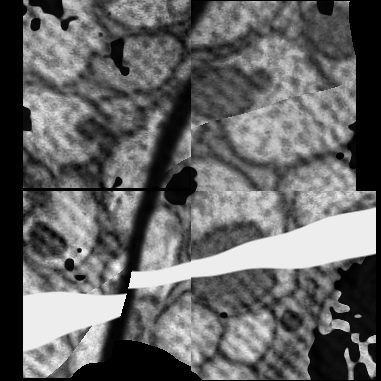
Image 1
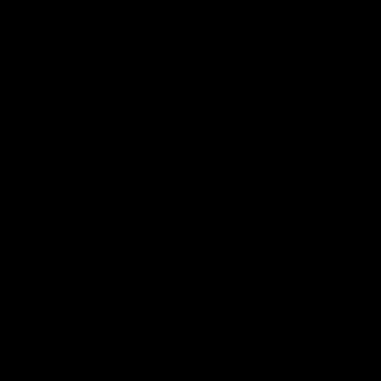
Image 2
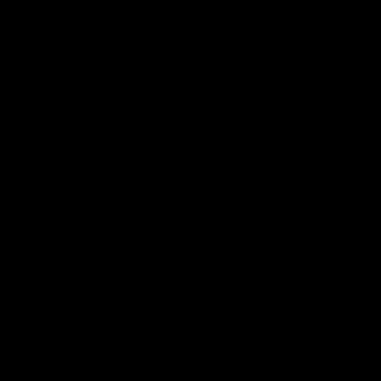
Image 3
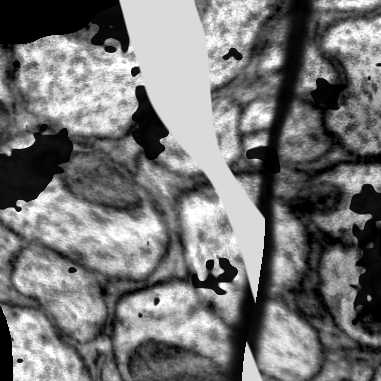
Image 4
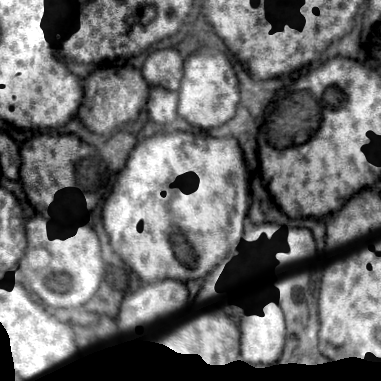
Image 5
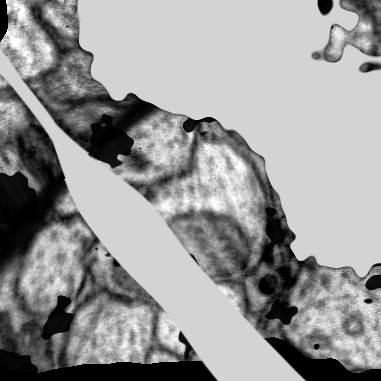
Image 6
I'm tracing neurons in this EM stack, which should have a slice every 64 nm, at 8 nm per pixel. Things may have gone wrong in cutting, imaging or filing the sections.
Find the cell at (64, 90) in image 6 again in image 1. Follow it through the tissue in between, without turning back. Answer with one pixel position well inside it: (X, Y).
(140, 64)

